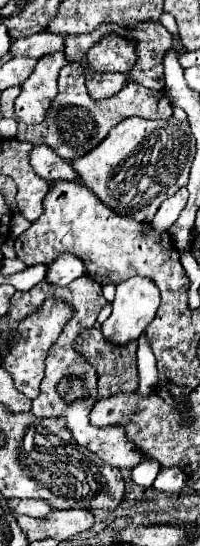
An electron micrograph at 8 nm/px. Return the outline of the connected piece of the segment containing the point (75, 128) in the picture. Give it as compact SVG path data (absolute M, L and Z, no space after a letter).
M68 63L58 79L58 95L52 101L46 119L40 125L18 125L18 141L28 141L32 145L48 145L52 147L62 159L74 161L94 147L108 135L108 131L118 125L126 117L142 117L142 119L170 119L172 105L164 91L152 91L136 83L128 83L120 93L104 101L92 101L88 89L84 85L84 67L78 63Z

